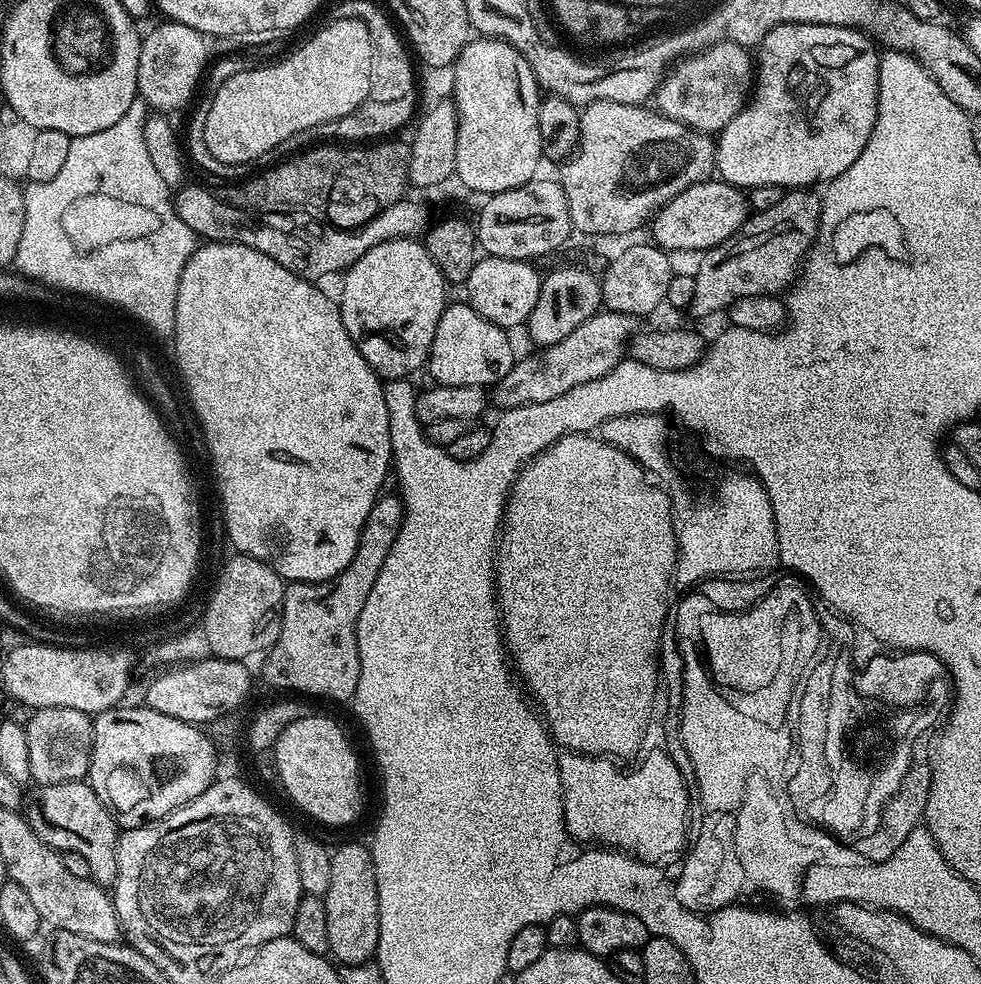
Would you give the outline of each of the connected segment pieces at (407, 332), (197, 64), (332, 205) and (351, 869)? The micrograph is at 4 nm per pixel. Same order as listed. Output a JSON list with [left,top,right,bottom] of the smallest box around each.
[[338,238,446,381],[136,22,206,114],[222,138,410,228],[322,843,380,966]]

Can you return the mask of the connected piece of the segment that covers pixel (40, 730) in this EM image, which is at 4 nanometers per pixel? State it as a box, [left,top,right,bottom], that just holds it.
[26,706,94,785]

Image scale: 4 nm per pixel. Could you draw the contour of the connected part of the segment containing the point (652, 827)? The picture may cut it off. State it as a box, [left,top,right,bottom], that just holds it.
[561,755,684,858]

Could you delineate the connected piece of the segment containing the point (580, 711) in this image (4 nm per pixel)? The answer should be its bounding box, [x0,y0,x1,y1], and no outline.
[494,434,673,754]

